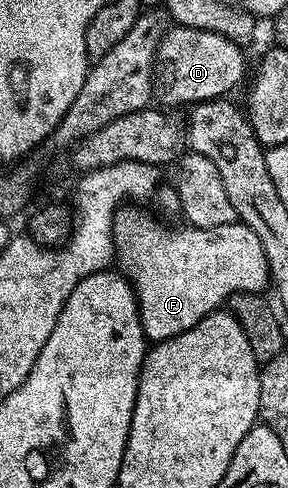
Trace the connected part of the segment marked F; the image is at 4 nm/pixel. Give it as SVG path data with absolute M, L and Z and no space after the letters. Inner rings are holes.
M125 205L113 216L113 250L115 263L120 274L128 279L137 294L137 308L146 340L161 343L175 337L191 325L203 321L210 313L218 310L237 291L264 292L270 286L269 266L259 245L259 237L246 223L219 225L211 229L202 227L164 227L153 215L140 211L140 206Z

